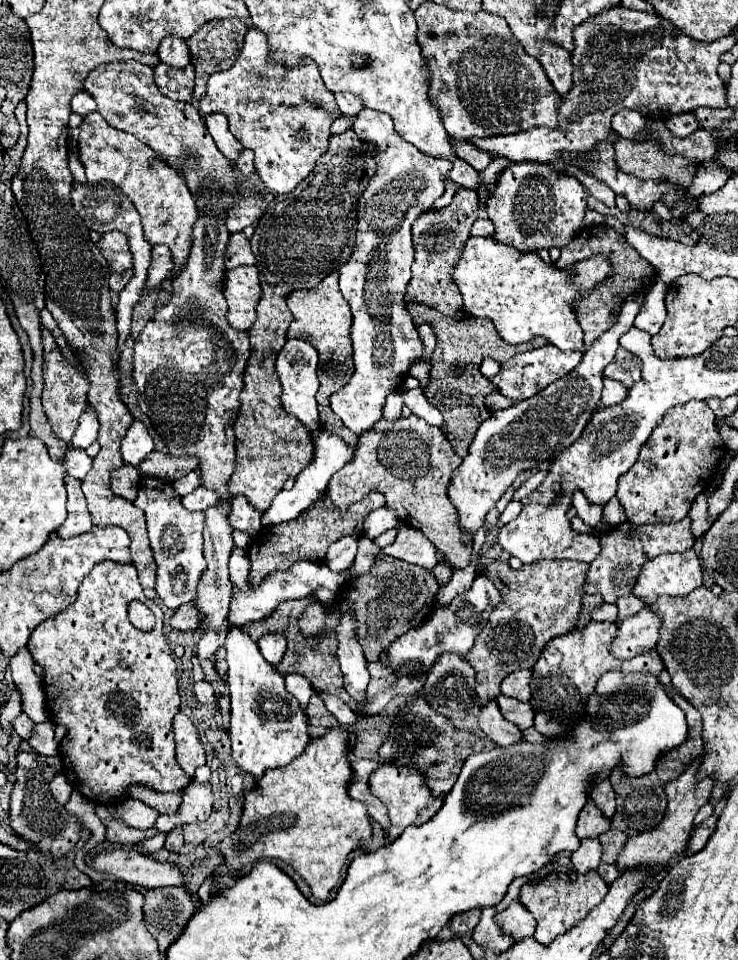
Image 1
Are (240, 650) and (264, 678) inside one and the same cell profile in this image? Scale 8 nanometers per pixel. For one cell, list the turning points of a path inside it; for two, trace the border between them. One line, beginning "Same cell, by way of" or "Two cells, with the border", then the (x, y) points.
Same cell, by way of (262, 678)

